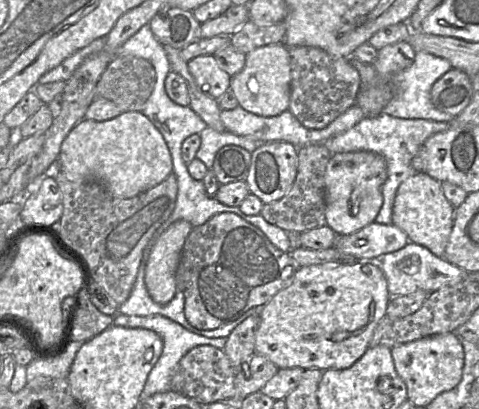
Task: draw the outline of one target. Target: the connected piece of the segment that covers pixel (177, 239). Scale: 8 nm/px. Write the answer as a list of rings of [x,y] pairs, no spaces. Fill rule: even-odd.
[[[178,220],[171,224],[156,239],[152,238],[152,244],[145,267],[145,286],[151,299],[160,305],[169,303],[177,292],[176,271],[179,265],[184,242],[192,230],[192,225],[186,220]]]

